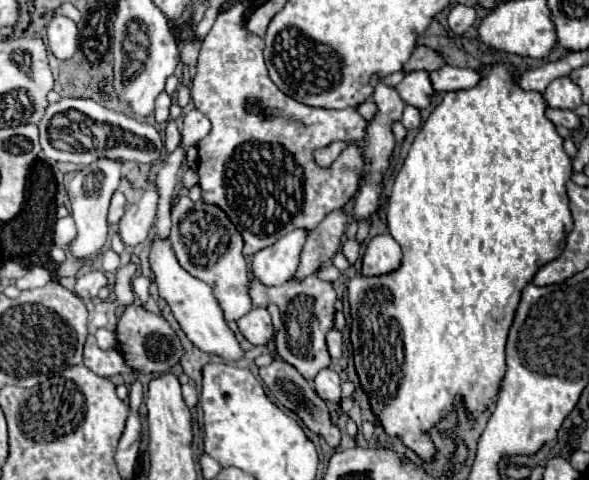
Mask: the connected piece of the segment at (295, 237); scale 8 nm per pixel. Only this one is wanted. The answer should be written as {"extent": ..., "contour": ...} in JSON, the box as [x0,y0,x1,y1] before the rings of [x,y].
{"extent":[252,228,308,286],"contour":[[[306,228],[292,230],[282,236],[276,244],[254,254],[252,272],[266,286],[280,286],[288,282],[300,264],[300,252],[304,248],[304,240],[308,238]]]}

